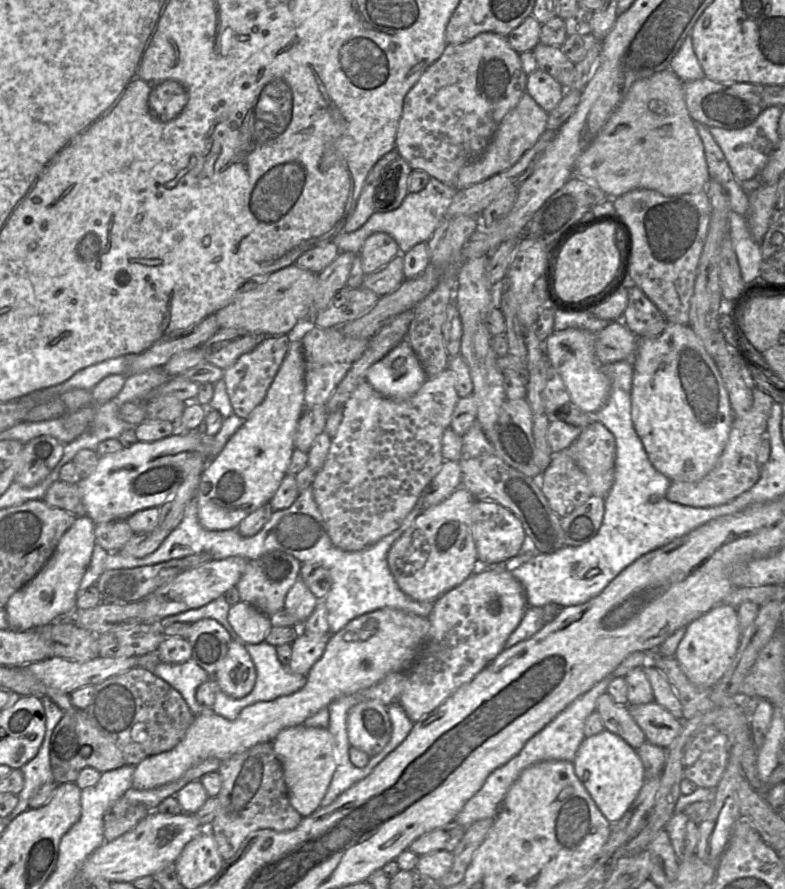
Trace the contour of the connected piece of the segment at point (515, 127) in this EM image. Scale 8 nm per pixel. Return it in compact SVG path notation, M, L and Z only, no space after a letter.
M524 92L518 104L499 124L482 156L459 171L455 188L457 190L467 188L511 168L546 131L547 119L548 113L528 93Z

